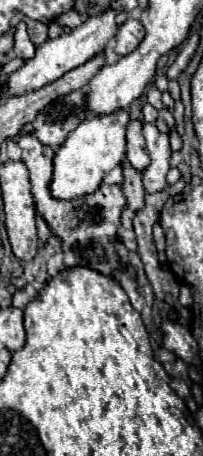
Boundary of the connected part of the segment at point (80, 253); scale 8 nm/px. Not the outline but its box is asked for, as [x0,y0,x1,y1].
[18,134,126,280]

